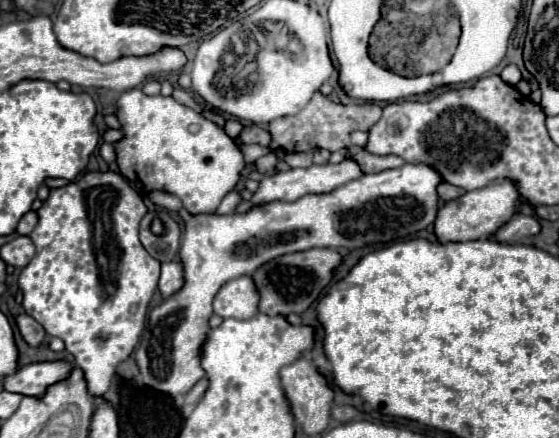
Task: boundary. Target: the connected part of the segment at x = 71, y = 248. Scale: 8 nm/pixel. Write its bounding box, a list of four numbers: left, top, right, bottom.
[18,172,160,398]

